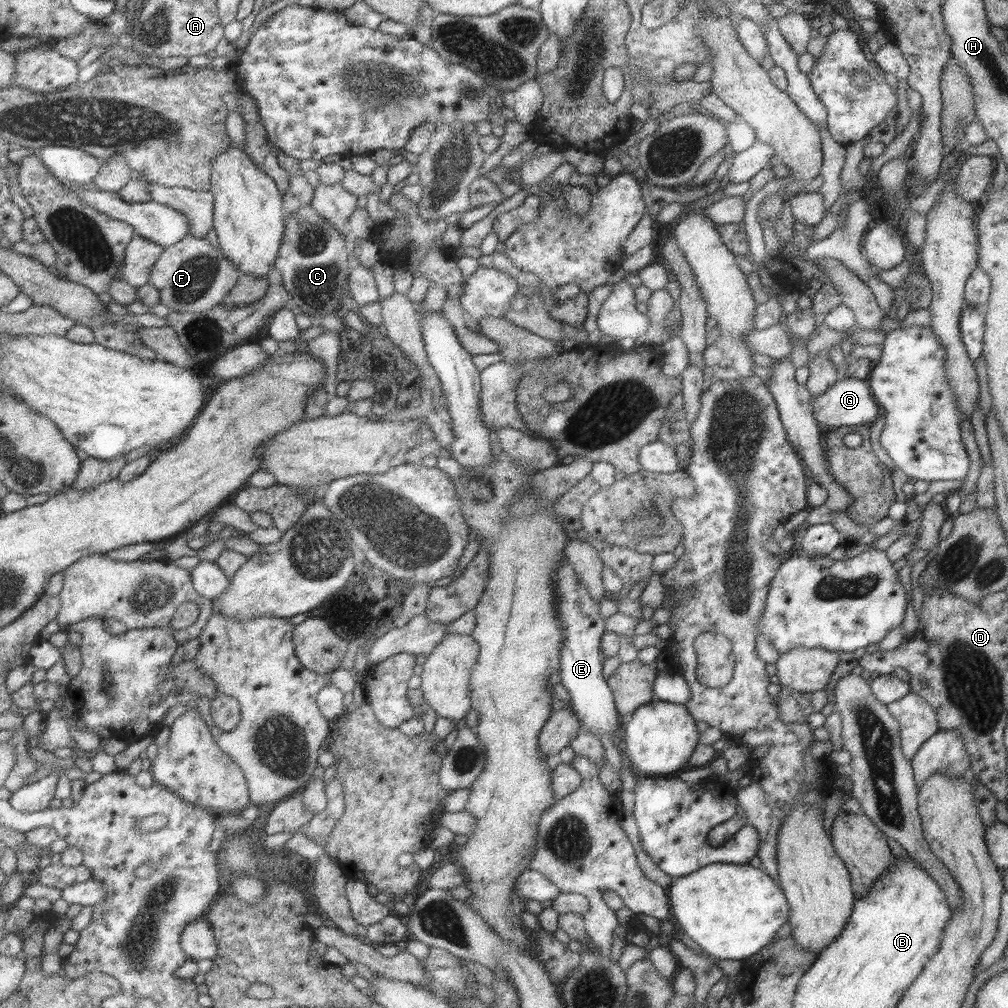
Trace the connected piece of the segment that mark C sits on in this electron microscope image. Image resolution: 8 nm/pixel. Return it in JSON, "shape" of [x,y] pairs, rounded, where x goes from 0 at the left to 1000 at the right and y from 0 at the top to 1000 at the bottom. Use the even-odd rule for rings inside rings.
{"shape":[[[309,202],[297,205],[293,213],[284,216],[277,249],[271,268],[279,273],[279,283],[288,294],[288,303],[314,318],[324,312],[333,312],[340,297],[345,294],[344,256],[345,243],[341,231],[334,230],[328,222],[316,215]]]}

